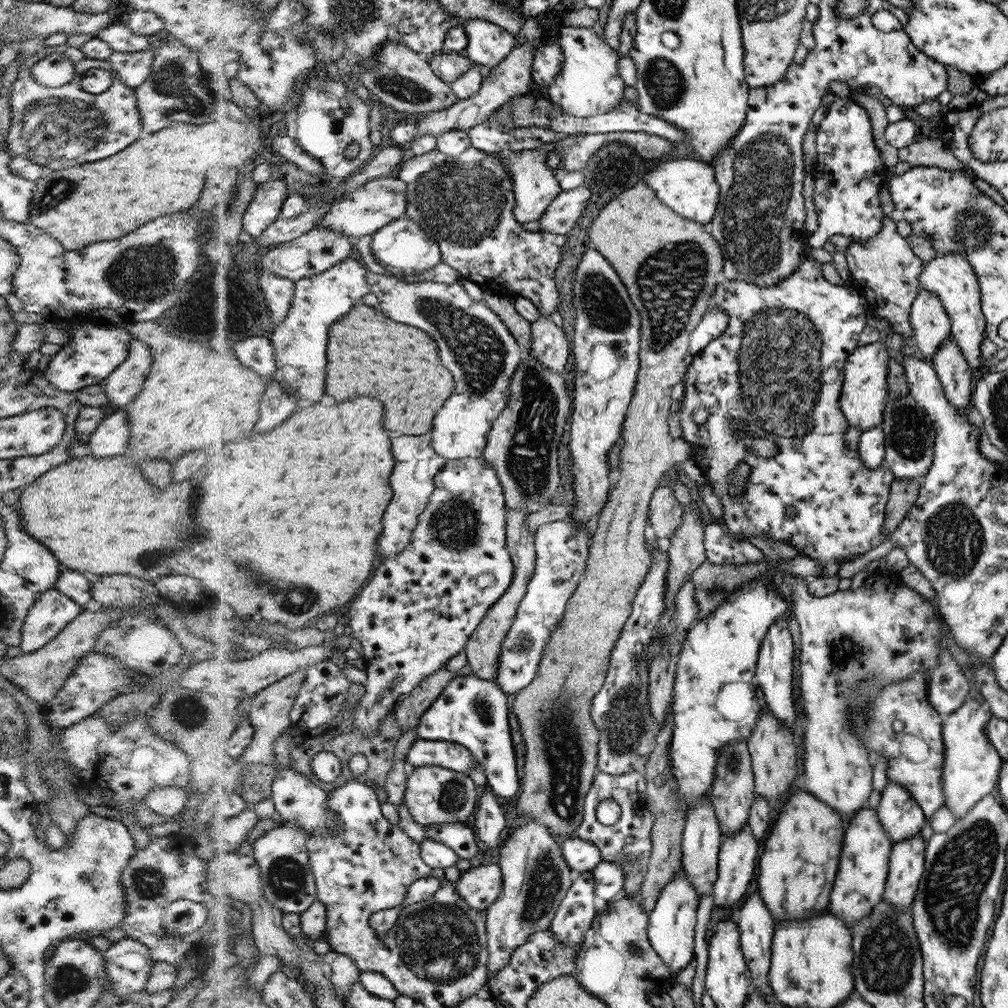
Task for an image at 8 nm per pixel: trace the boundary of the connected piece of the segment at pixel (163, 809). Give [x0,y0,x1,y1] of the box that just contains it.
[143,787,189,820]

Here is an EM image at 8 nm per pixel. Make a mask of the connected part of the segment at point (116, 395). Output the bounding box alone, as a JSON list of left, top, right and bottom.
[103,339,152,409]

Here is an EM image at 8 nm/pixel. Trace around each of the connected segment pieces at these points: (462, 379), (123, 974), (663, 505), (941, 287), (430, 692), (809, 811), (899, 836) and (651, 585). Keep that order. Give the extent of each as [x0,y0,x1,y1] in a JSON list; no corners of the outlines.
[[368,271,523,461],[103,937,154,996],[651,486,684,539],[919,255,986,378],[396,668,458,734],[758,787,846,924],[877,781,924,843],[591,548,671,774]]

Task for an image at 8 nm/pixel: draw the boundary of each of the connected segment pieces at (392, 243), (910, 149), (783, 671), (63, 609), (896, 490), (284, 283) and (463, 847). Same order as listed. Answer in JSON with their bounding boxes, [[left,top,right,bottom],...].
[[372,216,443,277],[899,135,965,170],[757,617,796,726],[21,588,83,653],[883,479,922,536],[261,272,297,325],[427,823,480,860]]

